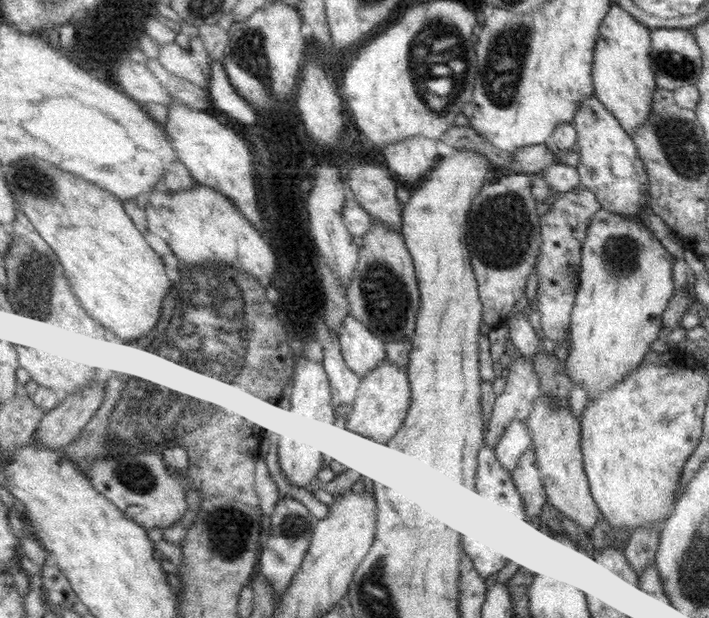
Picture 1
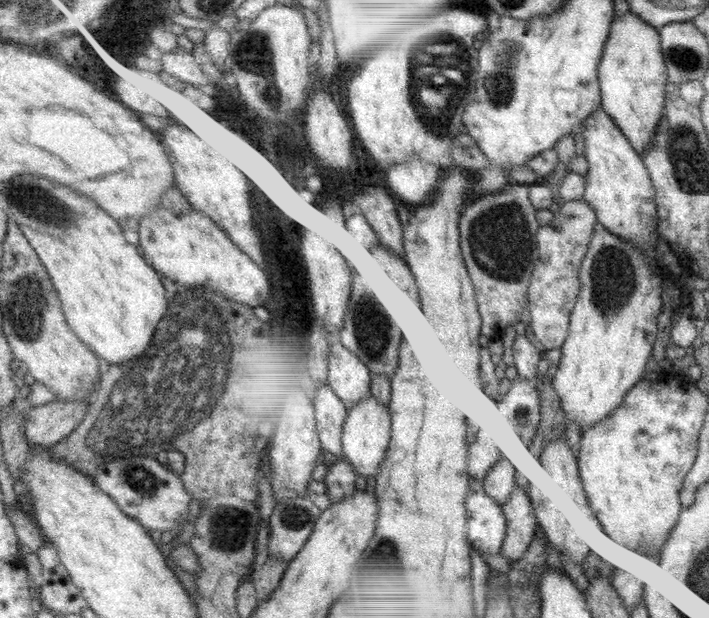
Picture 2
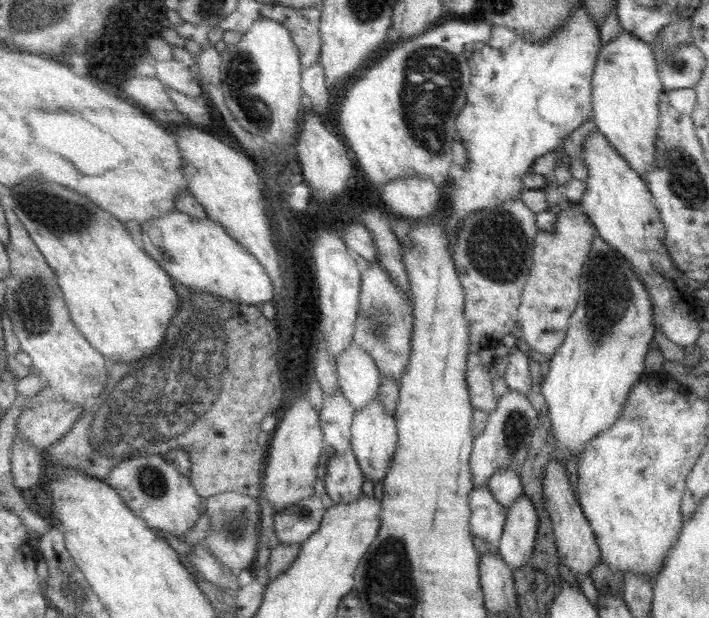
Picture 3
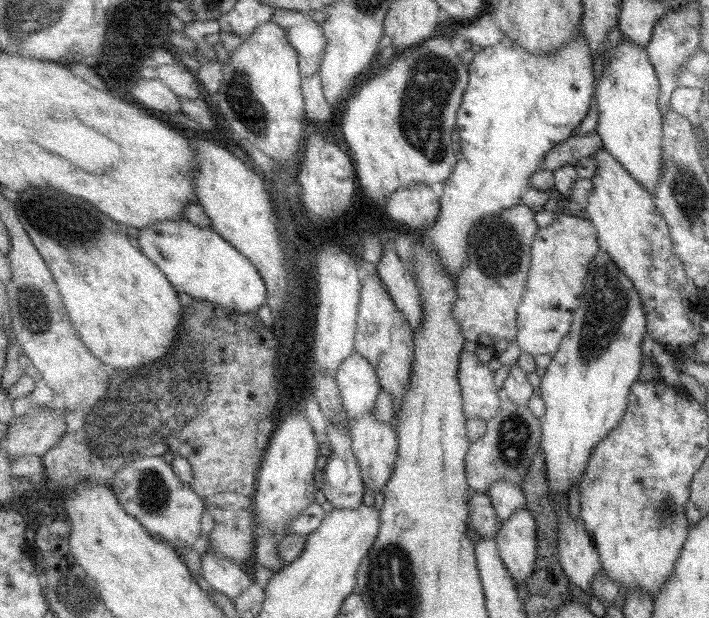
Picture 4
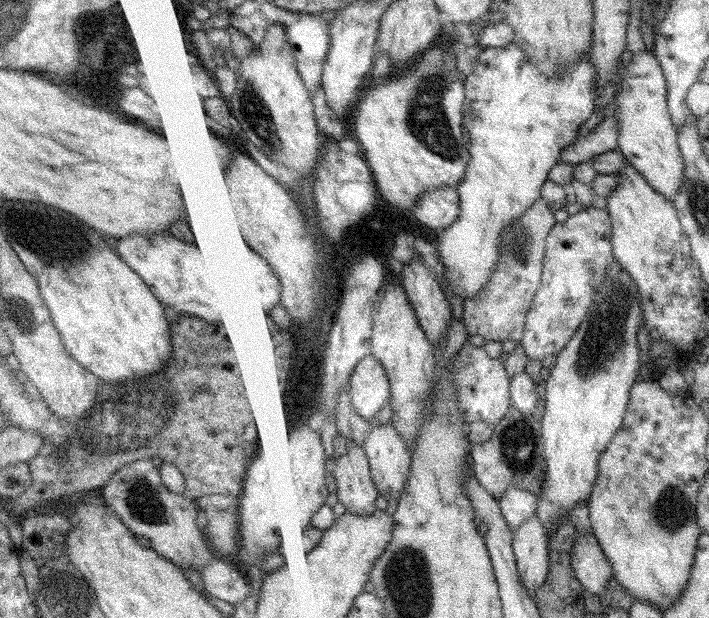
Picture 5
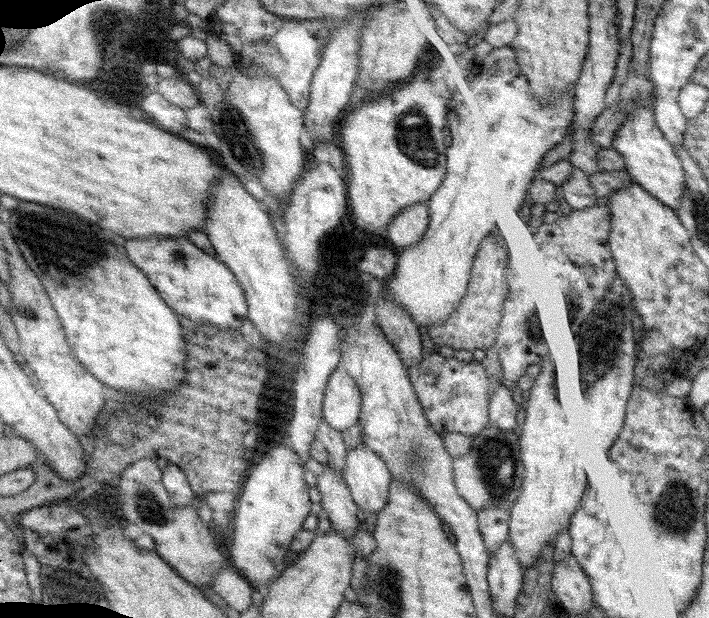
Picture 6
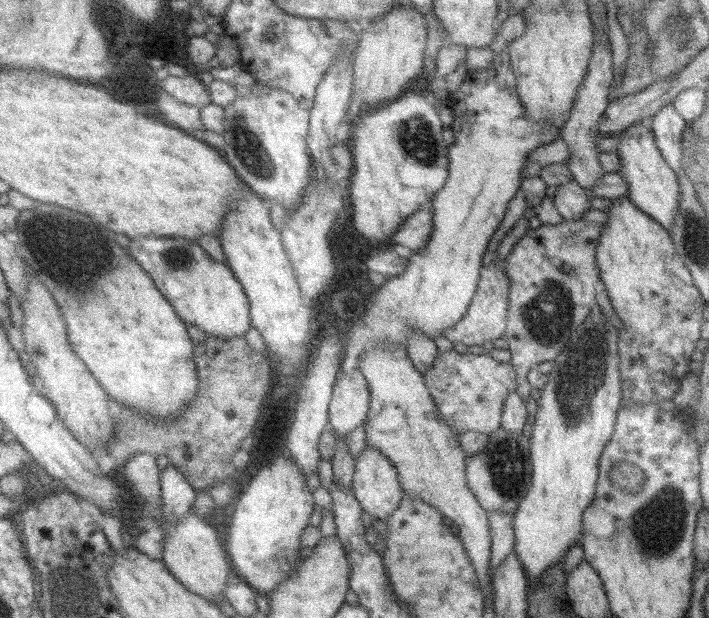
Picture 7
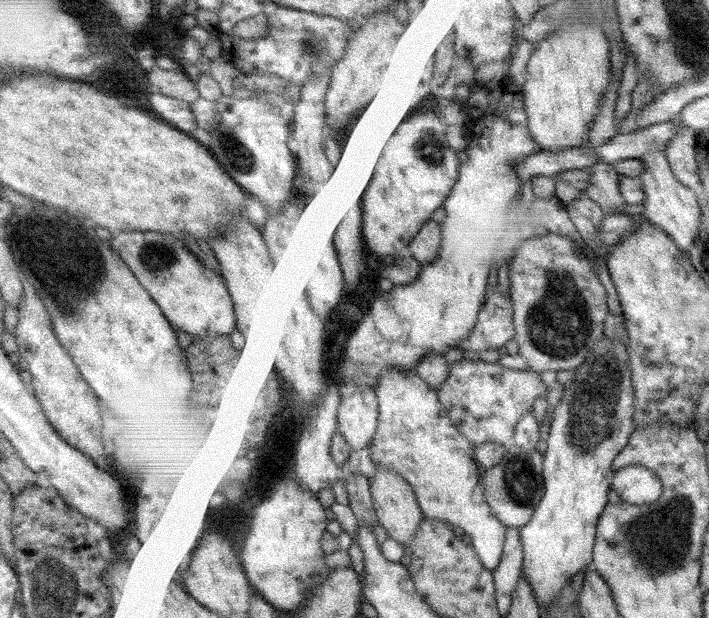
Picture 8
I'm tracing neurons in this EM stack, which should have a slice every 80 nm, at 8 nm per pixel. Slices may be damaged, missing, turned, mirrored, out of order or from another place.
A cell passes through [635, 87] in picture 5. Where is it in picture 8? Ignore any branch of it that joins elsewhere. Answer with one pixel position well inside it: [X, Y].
[676, 210]

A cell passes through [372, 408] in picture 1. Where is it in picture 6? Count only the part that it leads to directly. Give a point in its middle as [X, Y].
[369, 478]

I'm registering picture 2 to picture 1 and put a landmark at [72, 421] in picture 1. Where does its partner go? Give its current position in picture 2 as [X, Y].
[71, 415]

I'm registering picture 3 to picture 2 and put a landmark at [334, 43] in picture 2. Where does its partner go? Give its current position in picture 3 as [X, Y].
[324, 53]

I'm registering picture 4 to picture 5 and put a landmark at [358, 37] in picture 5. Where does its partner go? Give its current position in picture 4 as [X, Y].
[355, 38]

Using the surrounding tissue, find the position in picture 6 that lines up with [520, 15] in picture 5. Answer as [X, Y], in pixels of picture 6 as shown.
[518, 15]

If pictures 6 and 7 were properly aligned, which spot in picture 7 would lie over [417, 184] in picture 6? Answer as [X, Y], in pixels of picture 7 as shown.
[421, 182]

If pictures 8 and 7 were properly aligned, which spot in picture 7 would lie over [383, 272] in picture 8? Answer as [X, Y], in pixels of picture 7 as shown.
[373, 266]

